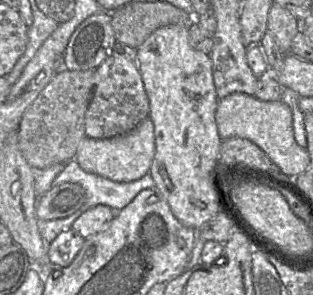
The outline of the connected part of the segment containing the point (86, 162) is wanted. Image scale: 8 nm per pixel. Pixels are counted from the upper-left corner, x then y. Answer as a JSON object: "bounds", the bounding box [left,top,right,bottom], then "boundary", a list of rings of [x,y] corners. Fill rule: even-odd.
{"bounds":[75,117,154,182],"boundary":[[[147,117],[125,135],[110,139],[84,137],[77,149],[75,160],[87,173],[96,174],[115,182],[131,182],[149,173],[154,155],[154,125],[152,120]]]}

